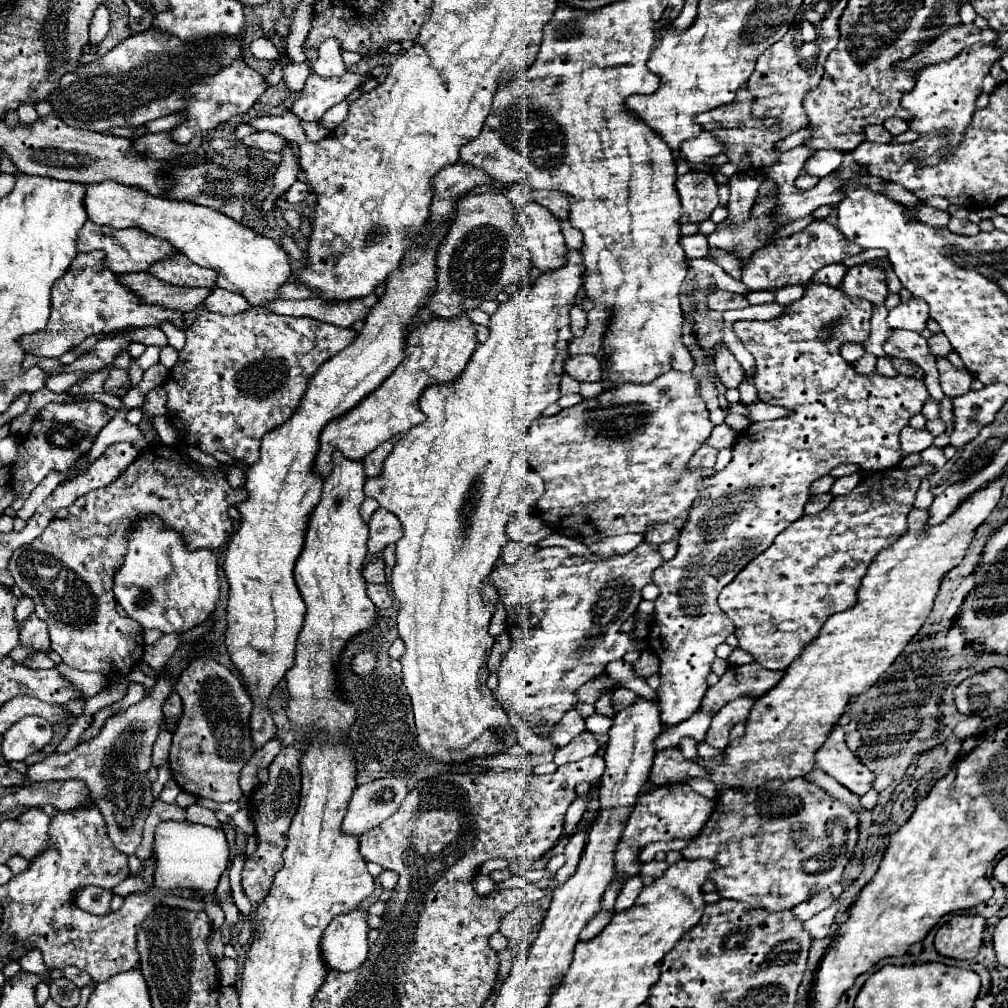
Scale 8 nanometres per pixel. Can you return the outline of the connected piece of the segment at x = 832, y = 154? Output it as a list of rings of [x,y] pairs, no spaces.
[[[824,149],[824,151],[816,151],[812,157],[808,157],[804,161],[804,169],[802,173],[814,175],[814,177],[826,177],[832,171],[836,171],[842,165],[842,151],[836,149]]]

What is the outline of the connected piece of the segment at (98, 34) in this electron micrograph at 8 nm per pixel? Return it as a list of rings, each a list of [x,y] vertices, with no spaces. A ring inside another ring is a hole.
[[[100,5],[90,23],[90,41],[100,43],[106,37],[106,33],[108,33],[108,9],[106,5]]]

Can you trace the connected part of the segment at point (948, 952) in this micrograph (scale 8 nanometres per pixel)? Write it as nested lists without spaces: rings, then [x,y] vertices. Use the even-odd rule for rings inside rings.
[[[954,915],[936,931],[934,947],[940,955],[954,959],[972,959],[978,955],[986,919],[982,915]]]

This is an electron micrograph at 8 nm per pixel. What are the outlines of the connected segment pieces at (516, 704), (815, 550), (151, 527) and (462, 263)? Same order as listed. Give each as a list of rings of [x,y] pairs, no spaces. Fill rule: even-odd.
[[[640,543],[634,551],[614,557],[580,559],[566,549],[546,547],[534,555],[518,559],[514,565],[498,565],[490,579],[496,585],[508,613],[506,629],[512,637],[512,647],[498,667],[498,687],[494,699],[506,711],[514,711],[524,723],[546,719],[548,725],[558,723],[566,711],[576,705],[576,689],[588,679],[600,675],[610,661],[622,659],[624,653],[640,649],[640,641],[620,635],[620,627],[642,601],[640,589],[652,581],[652,573],[662,565],[658,545]]]
[[[928,463],[910,467],[910,469],[884,469],[868,475],[860,481],[856,491],[844,497],[834,497],[832,503],[818,515],[804,515],[788,525],[782,533],[776,535],[774,543],[756,555],[726,587],[720,591],[718,603],[720,609],[736,625],[734,635],[738,637],[738,647],[754,657],[754,661],[766,669],[788,669],[802,651],[816,639],[824,621],[838,611],[846,611],[856,603],[856,591],[862,577],[866,575],[874,557],[894,545],[900,537],[898,533],[906,531],[906,515],[914,505],[916,489],[920,481],[930,475],[934,469]]]
[[[142,515],[128,529],[128,553],[114,573],[114,595],[128,617],[136,619],[144,629],[160,629],[162,633],[176,631],[164,617],[166,609],[174,607],[184,617],[184,631],[204,623],[216,607],[220,595],[218,559],[210,549],[190,551],[180,531],[164,527],[158,515]]]
[[[502,193],[464,197],[460,199],[460,203],[456,203],[456,209],[458,209],[456,219],[450,225],[448,235],[442,239],[440,247],[436,249],[436,291],[426,301],[426,307],[440,317],[456,317],[460,311],[478,307],[484,299],[494,299],[504,285],[518,283],[520,279],[524,279],[532,265],[530,255],[524,247],[522,228],[514,221],[512,203]]]

